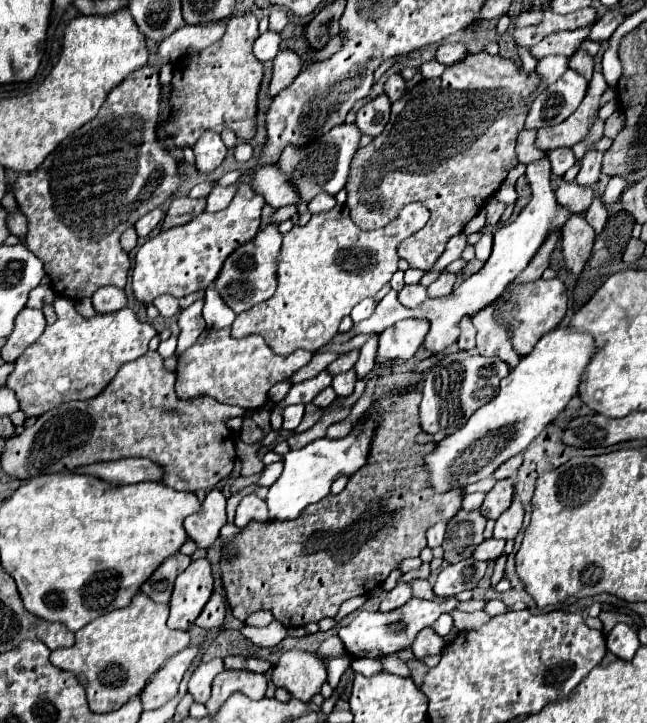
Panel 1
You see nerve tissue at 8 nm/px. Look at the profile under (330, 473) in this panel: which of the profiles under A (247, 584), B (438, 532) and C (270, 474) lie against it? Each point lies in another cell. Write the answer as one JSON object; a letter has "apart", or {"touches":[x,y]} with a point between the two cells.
{"A":{"touches":[369,445]},"B":"apart","C":{"touches":[279,475]}}

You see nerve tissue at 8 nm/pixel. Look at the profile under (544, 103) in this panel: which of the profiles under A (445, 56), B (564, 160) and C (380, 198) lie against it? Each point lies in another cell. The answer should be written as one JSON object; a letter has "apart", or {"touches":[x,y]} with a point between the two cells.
{"A":"apart","B":"apart","C":{"touches":[525,118]}}

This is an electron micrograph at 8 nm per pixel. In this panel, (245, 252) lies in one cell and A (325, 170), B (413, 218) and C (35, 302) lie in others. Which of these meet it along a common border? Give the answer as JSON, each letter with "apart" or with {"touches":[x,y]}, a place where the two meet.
{"A":"apart","B":{"touches":[276,280]},"C":"apart"}

